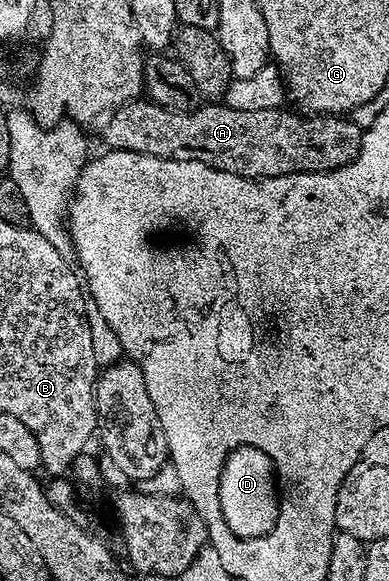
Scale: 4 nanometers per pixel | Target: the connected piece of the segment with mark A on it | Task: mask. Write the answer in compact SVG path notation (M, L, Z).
M136 100L123 106L116 106L110 111L109 117L102 123L103 142L104 147L113 150L161 156L165 160L197 160L218 170L254 179L316 170L336 170L338 166L347 165L355 157L363 139L363 130L356 122L351 121L350 117L299 114L290 114L287 108L241 112L226 104L200 104L196 110L173 112L161 108L150 100Z

